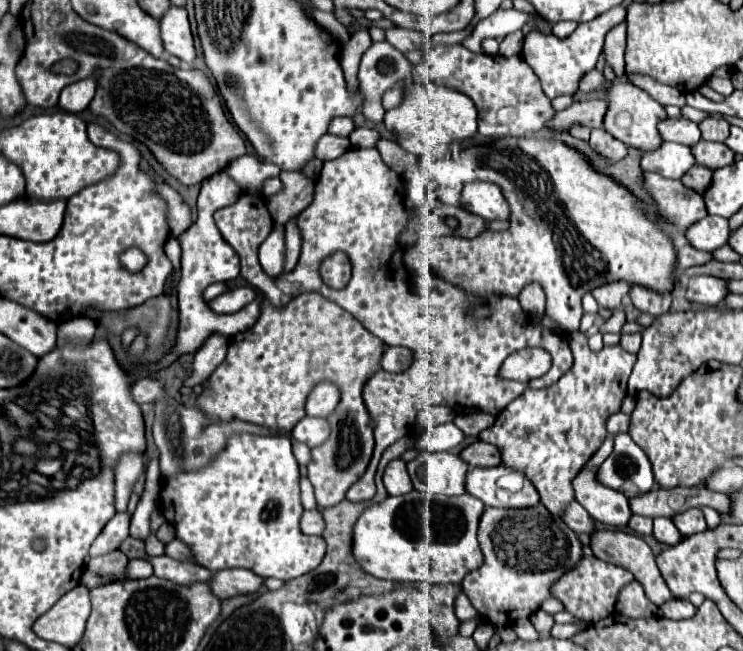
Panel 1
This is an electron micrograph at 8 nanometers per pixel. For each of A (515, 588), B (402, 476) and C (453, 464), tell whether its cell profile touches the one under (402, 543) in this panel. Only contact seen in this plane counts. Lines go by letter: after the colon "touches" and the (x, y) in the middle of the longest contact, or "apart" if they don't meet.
A: touches (479, 547)
B: touches (396, 495)
C: touches (455, 495)

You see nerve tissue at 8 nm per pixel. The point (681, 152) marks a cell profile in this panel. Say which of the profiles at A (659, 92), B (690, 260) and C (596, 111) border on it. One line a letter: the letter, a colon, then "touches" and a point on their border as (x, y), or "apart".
A: apart
B: apart
C: apart

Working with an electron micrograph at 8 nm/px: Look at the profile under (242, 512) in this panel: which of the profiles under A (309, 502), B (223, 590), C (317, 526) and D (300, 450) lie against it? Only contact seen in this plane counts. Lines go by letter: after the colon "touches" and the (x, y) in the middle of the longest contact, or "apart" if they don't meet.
A: touches (300, 494)
B: touches (243, 568)
C: touches (304, 532)
D: touches (293, 453)

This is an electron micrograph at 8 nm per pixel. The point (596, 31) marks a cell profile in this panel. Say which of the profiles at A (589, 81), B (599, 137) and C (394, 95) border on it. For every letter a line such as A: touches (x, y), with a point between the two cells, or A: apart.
A: touches (583, 76)
B: apart
C: touches (536, 76)

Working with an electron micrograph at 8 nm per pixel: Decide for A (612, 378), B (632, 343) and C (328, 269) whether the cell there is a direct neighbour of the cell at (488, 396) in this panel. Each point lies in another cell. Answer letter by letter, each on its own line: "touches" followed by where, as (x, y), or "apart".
A: touches (550, 384)
B: apart
C: touches (350, 270)

